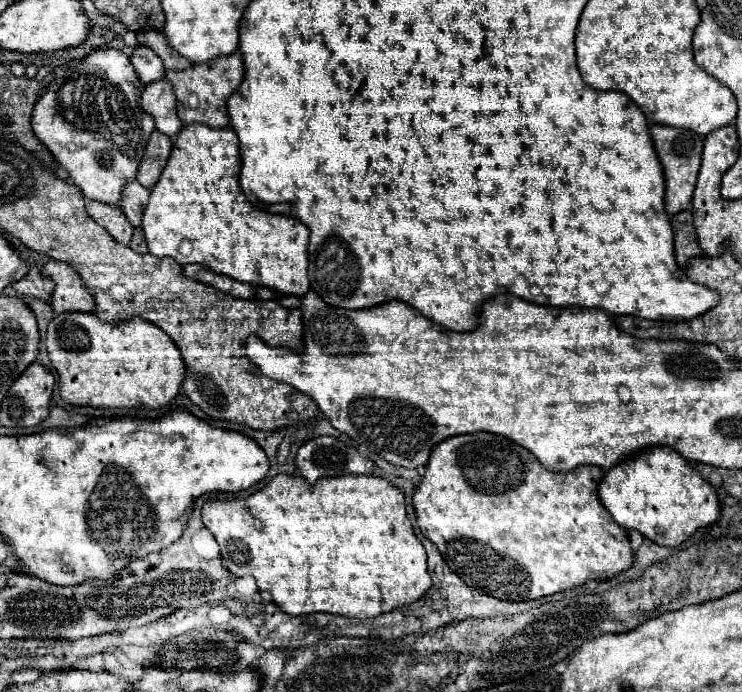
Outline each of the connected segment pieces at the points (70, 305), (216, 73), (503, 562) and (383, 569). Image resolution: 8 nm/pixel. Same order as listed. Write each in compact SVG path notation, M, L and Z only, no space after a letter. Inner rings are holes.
M49 259L43 265L41 271L45 277L51 277L55 281L55 291L51 299L51 307L55 313L93 313L95 311L95 299L83 285L81 277L75 273L73 267L69 267L63 261Z
M239 51L229 57L217 57L213 61L193 65L185 71L167 71L167 79L173 83L173 89L177 95L179 119L185 125L203 123L213 129L229 127L227 99L233 95L233 91L237 91L243 77L245 77L245 67L243 67L243 57Z
M473 433L473 435L457 435L453 439L447 439L445 443L437 445L433 449L433 455L425 467L425 475L421 479L419 489L413 495L413 507L417 511L417 525L421 533L433 541L443 555L445 563L451 567L453 573L457 573L467 585L483 591L485 595L491 595L495 599L505 599L505 601L529 601L529 599L539 599L547 595L555 595L559 591L575 589L587 581L605 581L615 577L617 573L629 569L633 565L633 549L629 543L629 535L625 529L621 529L609 511L603 507L597 487L603 479L603 469L601 467L577 467L575 471L569 473L553 473L545 469L533 453L529 453L525 447L509 441L507 437L499 437L493 433Z
M277 475L273 477L261 491L245 497L245 499L233 499L233 501L207 501L203 505L203 525L215 535L219 547L221 547L221 559L225 561L227 569L235 577L251 575L257 581L259 591L269 591L273 601L281 611L287 615L307 615L307 613L331 613L341 617L355 617L355 619L371 619L381 613L389 613L393 609L399 609L403 605L411 605L413 601L421 599L427 589L431 587L431 577L427 571L427 555L421 545L421 541L415 537L415 531L411 527L411 521L405 511L405 497L403 493L389 483L383 477L373 475L342 475L319 479L315 487L309 487L305 479L291 477L291 475Z

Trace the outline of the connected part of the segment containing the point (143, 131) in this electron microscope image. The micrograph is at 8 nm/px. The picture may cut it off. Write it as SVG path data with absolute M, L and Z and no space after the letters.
M99 49L81 61L55 67L53 81L33 111L33 133L67 169L85 197L121 205L127 183L135 179L155 121L141 109L143 83L129 57L117 49Z

